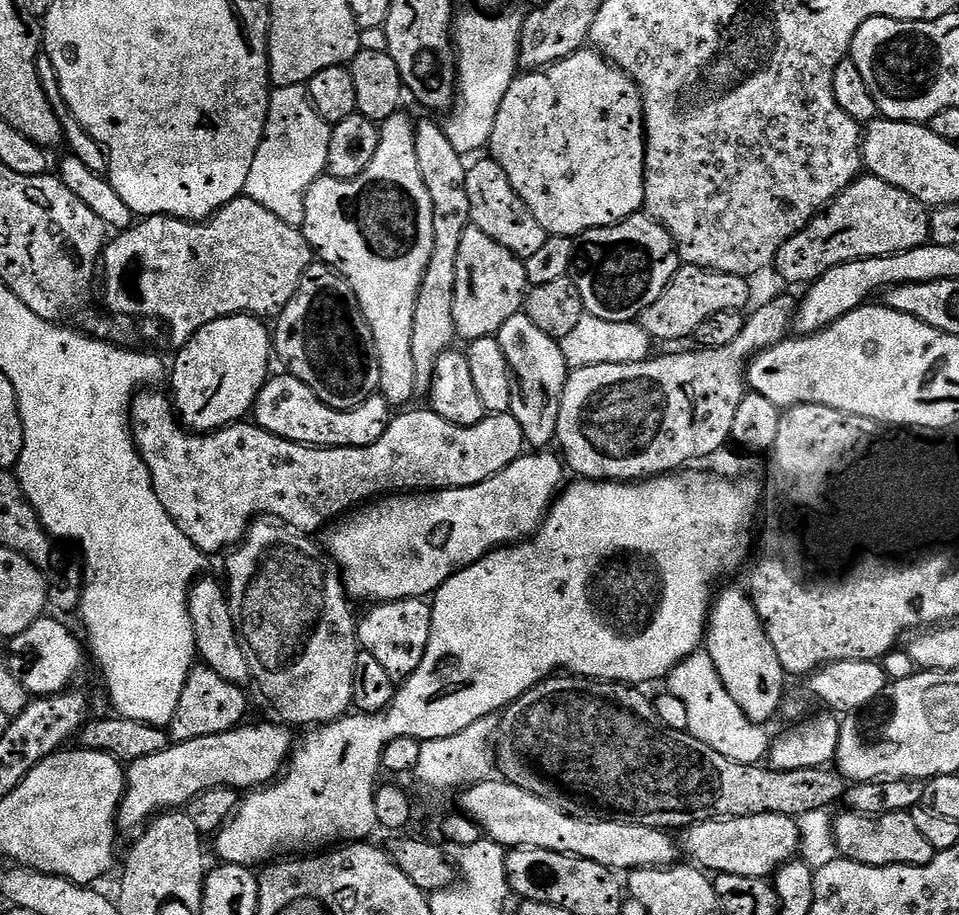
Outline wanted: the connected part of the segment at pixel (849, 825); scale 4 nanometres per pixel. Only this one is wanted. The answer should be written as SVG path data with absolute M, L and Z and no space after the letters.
M841 811L840 817L834 820L837 850L845 860L853 860L866 866L894 866L905 864L906 866L926 866L936 856L937 850L922 838L918 826L914 826L914 818L911 812L895 812L885 816L863 816L857 812Z

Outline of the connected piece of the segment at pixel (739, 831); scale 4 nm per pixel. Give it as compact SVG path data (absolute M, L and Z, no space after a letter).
M754 814L734 816L730 820L707 820L683 829L682 836L683 851L685 848L697 860L693 861L701 869L725 876L763 880L777 873L787 862L797 859L801 851L797 821L782 814Z

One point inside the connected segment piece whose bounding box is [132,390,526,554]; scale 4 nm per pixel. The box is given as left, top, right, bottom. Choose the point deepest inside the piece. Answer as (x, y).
(214, 486)

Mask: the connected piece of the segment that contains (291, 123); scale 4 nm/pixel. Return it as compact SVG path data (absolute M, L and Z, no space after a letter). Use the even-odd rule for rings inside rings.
M305 85L276 88L268 97L266 130L258 154L254 154L254 166L250 166L243 195L258 202L258 206L266 206L282 222L300 228L306 218L306 194L319 176L328 171L331 133L330 125L312 105Z

